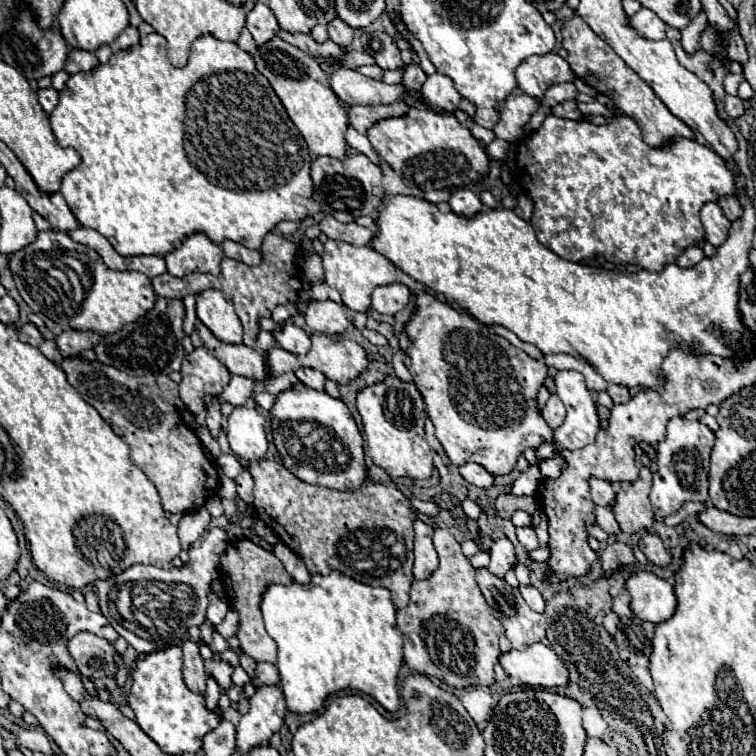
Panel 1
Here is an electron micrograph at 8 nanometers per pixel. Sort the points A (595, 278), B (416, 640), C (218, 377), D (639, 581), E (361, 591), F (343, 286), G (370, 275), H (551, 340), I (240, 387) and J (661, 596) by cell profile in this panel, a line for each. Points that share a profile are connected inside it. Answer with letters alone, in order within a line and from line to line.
A H
B
C
D J
E
F G
I

